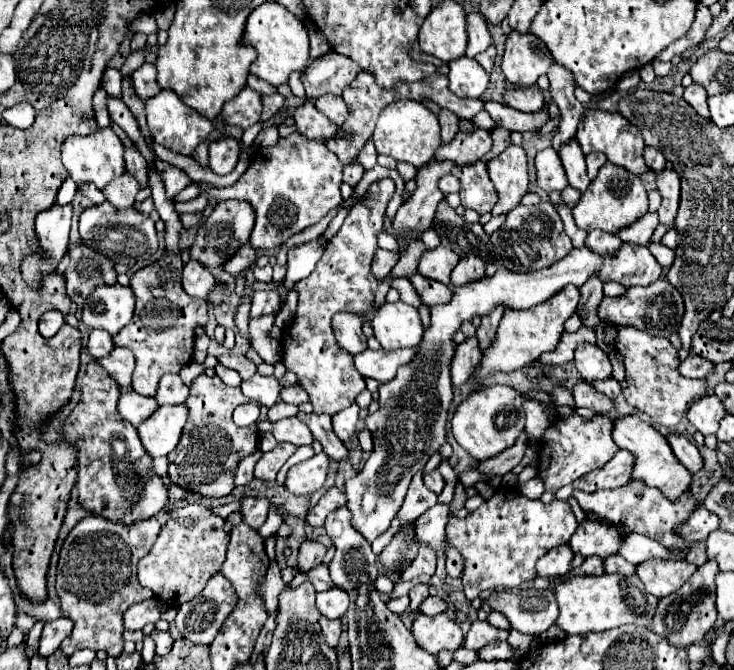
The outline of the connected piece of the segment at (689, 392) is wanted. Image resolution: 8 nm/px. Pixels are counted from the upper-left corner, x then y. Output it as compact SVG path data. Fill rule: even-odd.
M616 326L614 350L624 358L626 366L626 382L628 388L622 392L626 402L642 412L646 412L654 422L674 428L690 404L702 396L706 396L706 380L690 380L678 372L680 358L678 350L664 336L650 336L634 326Z

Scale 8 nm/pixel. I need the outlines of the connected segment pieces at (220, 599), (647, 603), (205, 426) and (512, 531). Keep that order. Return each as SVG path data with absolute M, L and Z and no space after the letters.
M216 572L206 582L206 588L200 596L180 604L174 622L182 636L186 636L190 642L210 644L232 612L236 600L234 586L222 576L222 572Z
M602 574L602 576L568 576L566 580L554 586L554 594L560 606L560 616L556 624L568 634L586 634L602 632L622 624L648 626L652 622L658 598L646 592L642 580L620 574Z
M200 374L190 384L190 396L184 402L190 410L188 422L184 426L178 446L168 454L170 468L168 476L174 484L198 492L208 498L222 498L234 488L234 468L242 456L250 456L258 450L258 426L240 428L232 422L232 412L236 406L250 402L240 388L226 386L218 376Z
M496 492L478 510L470 512L470 516L464 520L452 516L446 526L446 538L464 558L462 584L464 584L466 598L474 600L486 588L498 588L498 586L516 588L522 582L534 580L538 576L536 574L538 558L542 558L554 546L566 544L570 540L570 536L574 534L576 526L578 526L578 522L574 518L568 502L554 498L550 504L544 504L540 500L530 500L518 492Z

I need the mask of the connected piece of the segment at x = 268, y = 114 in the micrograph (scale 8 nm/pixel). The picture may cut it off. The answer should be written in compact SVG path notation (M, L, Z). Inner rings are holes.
M278 92L276 94L270 94L270 96L262 96L262 106L264 106L262 120L264 122L270 120L282 108L282 104L284 104L284 96L280 96Z

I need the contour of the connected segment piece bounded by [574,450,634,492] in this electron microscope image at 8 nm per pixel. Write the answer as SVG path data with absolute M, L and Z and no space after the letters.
M618 450L612 460L608 460L602 468L596 468L594 472L588 472L586 476L578 478L574 482L576 490L582 492L594 492L598 488L620 488L628 484L630 470L632 470L632 456L626 450Z

